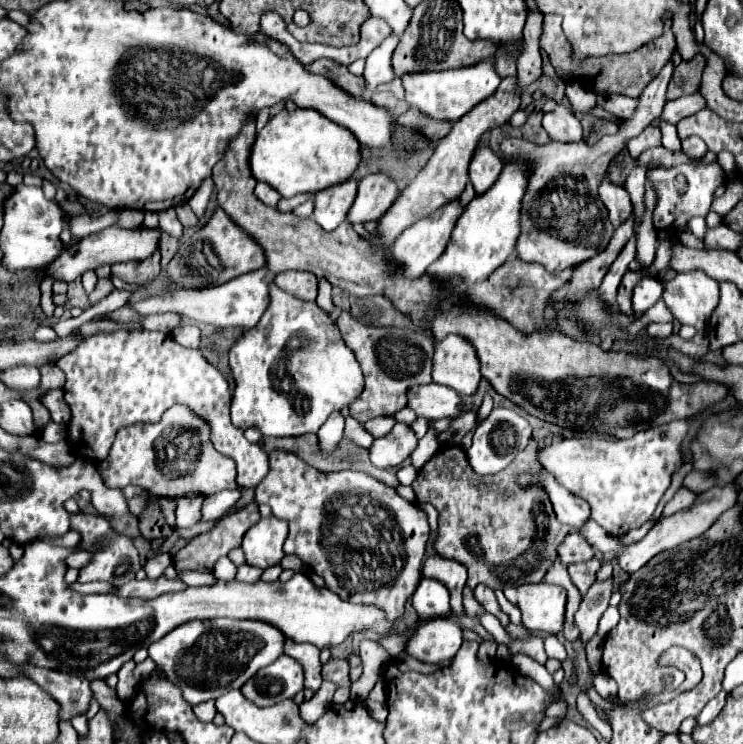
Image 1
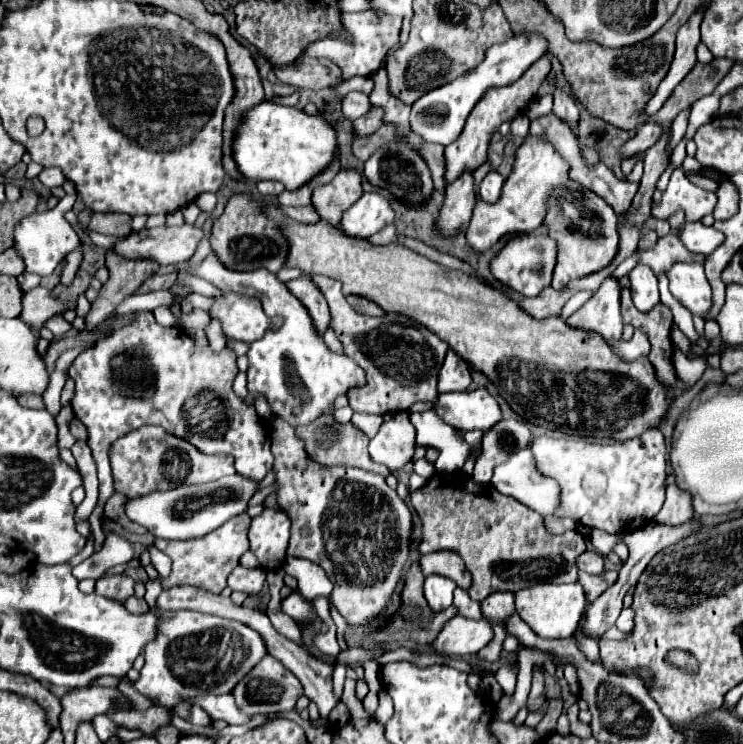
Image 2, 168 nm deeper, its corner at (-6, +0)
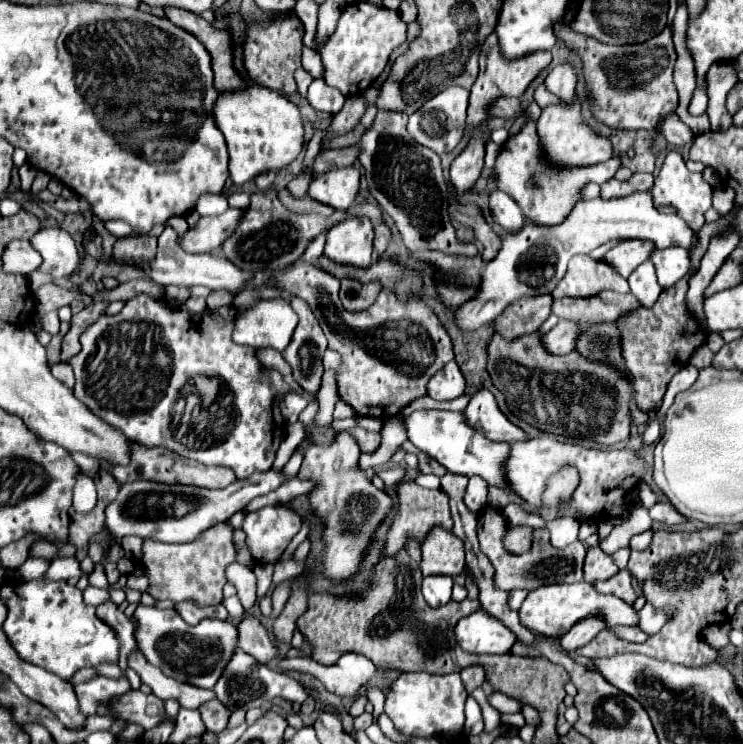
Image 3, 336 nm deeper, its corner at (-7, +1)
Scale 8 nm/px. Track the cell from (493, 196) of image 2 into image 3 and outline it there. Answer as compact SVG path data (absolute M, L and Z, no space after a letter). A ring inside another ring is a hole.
M494 190L490 194L490 214L492 214L494 222L498 222L502 228L506 228L506 232L520 230L524 224L518 204L512 202L512 198L506 192L500 192L500 190Z

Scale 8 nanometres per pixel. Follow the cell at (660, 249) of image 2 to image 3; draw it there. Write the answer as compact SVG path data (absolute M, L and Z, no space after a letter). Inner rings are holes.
M624 240L616 248L606 252L604 260L608 264L612 264L624 278L628 278L628 274L632 270L636 270L636 266L640 262L644 262L644 260L648 260L648 256L652 256L654 248L656 246L648 244L648 240Z

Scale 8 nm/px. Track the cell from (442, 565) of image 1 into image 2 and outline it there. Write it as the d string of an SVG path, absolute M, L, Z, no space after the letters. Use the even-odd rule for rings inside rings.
M433 551L433 553L427 553L421 557L421 569L423 569L423 575L443 575L443 577L449 577L453 579L461 589L469 589L469 583L471 583L471 577L463 565L463 559L459 557L459 553L453 553L453 551Z

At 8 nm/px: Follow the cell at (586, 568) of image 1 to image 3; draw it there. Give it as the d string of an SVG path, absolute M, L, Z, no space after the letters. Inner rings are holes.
M620 570L616 576L612 576L608 580L598 580L594 584L594 588L600 594L614 594L614 596L618 596L626 604L632 604L636 600L636 592L632 590L632 576L630 576L628 570Z

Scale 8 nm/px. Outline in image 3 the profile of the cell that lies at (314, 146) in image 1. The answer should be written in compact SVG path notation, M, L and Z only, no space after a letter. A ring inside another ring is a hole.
M264 86L224 92L216 100L216 126L222 130L230 154L230 178L236 186L254 180L260 172L282 170L304 150L304 124L296 104Z

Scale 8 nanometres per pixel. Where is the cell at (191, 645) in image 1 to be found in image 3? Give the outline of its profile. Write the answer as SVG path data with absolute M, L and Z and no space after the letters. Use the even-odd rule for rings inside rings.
M142 604L134 614L138 618L136 640L146 660L152 666L158 666L166 676L198 688L212 690L216 680L220 680L220 672L224 672L224 664L228 664L232 652L238 648L238 628L230 620L204 618L200 624L190 626L178 616L176 610L158 610Z

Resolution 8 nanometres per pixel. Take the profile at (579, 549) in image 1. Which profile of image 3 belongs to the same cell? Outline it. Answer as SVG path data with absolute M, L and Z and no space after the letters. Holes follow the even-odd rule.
M590 548L586 554L584 562L584 580L586 582L596 582L596 580L606 580L618 572L618 566L614 564L612 556L604 556L600 548Z

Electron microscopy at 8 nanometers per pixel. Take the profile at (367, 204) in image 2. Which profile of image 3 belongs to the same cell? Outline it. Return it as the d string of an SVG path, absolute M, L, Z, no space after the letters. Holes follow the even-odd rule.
M356 216L354 220L344 220L334 224L326 236L324 254L340 264L350 264L358 268L368 268L372 264L372 240L374 240L374 224L368 216Z

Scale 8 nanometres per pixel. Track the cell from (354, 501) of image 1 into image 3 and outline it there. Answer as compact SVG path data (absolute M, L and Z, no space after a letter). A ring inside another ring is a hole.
M340 432L332 444L312 446L302 440L298 448L304 450L304 460L298 470L300 480L314 480L316 486L308 492L312 510L324 520L324 562L322 572L332 582L352 582L360 572L360 562L366 556L376 530L394 508L394 498L372 484L364 470L358 466L360 450L348 432Z

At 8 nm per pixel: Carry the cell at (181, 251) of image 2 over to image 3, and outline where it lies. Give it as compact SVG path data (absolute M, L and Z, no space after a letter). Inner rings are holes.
M228 208L220 216L200 218L194 228L188 228L184 236L178 236L180 248L184 248L186 252L214 252L234 232L238 220L240 212L232 208Z

